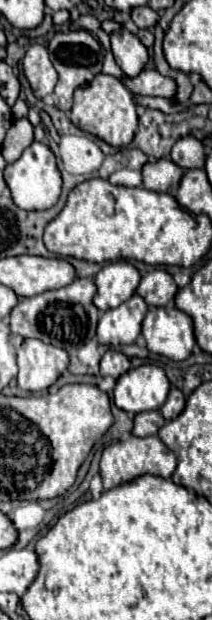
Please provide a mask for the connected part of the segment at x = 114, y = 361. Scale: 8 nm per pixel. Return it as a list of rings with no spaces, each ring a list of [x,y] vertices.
[[[108,350],[104,356],[102,356],[102,362],[100,362],[100,374],[102,376],[112,376],[112,378],[118,378],[122,376],[124,372],[130,370],[130,358],[124,356],[122,352],[118,350]]]

